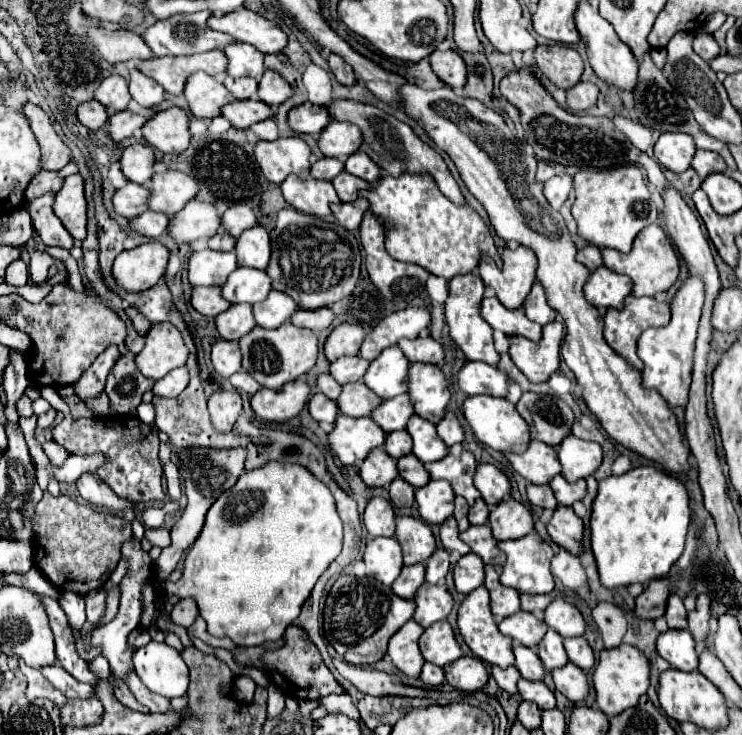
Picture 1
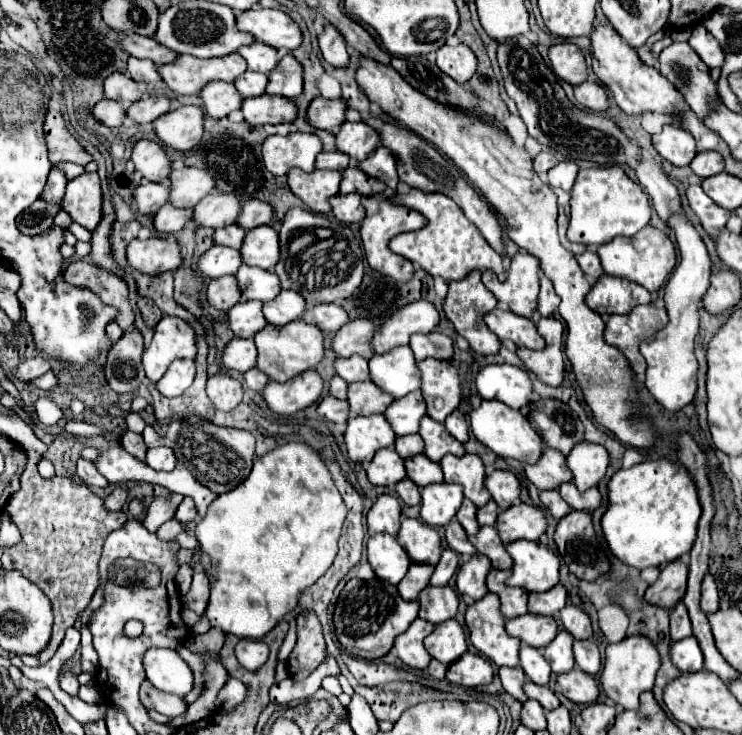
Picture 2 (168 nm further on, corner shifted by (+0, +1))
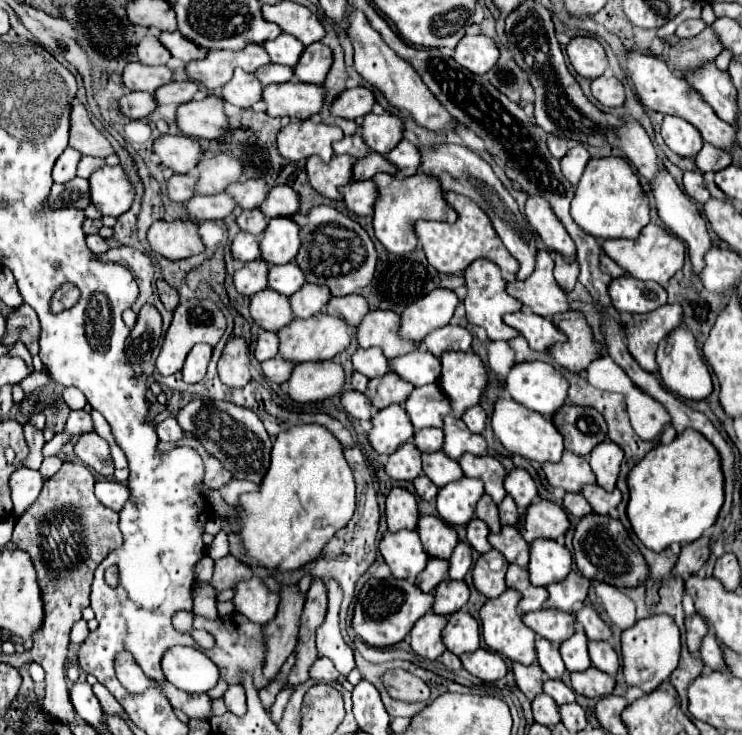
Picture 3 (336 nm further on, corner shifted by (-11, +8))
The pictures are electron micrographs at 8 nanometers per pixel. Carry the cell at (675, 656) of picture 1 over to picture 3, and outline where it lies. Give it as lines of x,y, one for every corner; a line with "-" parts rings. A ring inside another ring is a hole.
705,635
705,637
703,637
699,655
701,655
701,661
703,661
707,667
711,667
713,671
725,669
725,661
723,661
721,647
719,647
719,643
717,643
717,639
715,639
713,635

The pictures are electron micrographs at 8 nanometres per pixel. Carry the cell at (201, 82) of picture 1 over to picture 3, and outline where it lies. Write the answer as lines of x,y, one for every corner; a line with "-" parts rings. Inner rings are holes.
235,69
233,79
223,85
221,97
231,105
247,109
261,99
261,91
263,91
263,87
255,79
255,75
245,73
243,69

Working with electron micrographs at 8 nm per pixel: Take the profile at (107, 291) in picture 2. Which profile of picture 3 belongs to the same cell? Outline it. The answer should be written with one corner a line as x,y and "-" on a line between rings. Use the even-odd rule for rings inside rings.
113,247
107,253
97,255
97,259
99,261
109,261
109,263
119,263
119,265
123,265
123,267
127,267
131,271
133,279
139,285
139,299
133,305
133,311
139,313
139,309
145,303
149,303
151,295
153,295
153,287
151,287
153,263
151,263
151,257
137,251
137,249
131,249
131,247

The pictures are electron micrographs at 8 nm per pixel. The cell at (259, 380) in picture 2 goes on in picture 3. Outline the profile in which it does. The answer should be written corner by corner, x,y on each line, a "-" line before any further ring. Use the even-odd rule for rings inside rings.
279,355
273,357
273,359
269,359
269,361
263,361
263,363
261,363
263,375
265,375
269,381
277,383
277,385
283,385
283,383
289,379
293,367
295,367
295,363
285,361
285,359
279,359

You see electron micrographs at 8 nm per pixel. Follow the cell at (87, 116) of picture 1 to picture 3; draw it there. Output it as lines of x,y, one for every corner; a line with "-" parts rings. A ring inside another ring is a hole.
127,93
119,99
119,111
129,119
143,119
155,109
151,93

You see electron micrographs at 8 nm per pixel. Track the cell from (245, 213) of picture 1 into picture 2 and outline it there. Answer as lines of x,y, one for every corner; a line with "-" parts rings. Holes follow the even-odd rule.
248,200
248,202
244,202
242,214
238,218
238,224
244,226
244,230
256,228
256,226
262,226
262,224
272,224
274,214
276,212
274,212
274,208
268,202

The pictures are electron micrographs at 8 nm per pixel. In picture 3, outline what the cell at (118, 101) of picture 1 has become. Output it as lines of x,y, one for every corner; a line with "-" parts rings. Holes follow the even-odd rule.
129,63
123,71
123,83
129,91
147,91
153,93
161,85
171,81
169,67
149,67
141,63

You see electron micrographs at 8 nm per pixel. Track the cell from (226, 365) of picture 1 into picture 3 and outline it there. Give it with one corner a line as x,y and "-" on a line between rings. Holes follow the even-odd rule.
261,331
259,337
257,337
257,343
255,343
255,349
253,349
253,355
257,361
267,361
267,359
273,359
277,355
277,349
279,347
279,339
275,333
271,331

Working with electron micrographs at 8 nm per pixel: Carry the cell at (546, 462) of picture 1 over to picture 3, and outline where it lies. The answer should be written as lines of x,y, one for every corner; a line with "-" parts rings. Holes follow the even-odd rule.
565,451
559,463
543,463
547,481
553,487
563,487
569,493
579,493
583,485
595,483
595,475
587,463
587,457

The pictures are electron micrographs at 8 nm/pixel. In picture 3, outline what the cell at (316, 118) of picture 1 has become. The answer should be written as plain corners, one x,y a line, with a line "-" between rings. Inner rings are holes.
355,87
355,89
345,89
345,93
339,95
339,99
333,99
329,111
335,117
359,119
371,111
373,103
375,103
375,97
369,89

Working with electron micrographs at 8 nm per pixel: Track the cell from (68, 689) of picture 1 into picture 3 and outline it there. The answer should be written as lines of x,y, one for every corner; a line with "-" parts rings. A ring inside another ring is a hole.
95,683
95,685
93,685
93,693
95,693
95,697
99,699
101,707
105,707
107,715
121,715
121,713
123,713
123,707
117,703
117,699
115,699
101,683

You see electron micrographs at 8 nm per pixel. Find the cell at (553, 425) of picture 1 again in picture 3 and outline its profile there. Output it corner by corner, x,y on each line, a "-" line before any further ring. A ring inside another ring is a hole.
563,405
555,413
553,423
565,439
565,449
577,455
589,455
591,449
607,435
603,415
591,407

